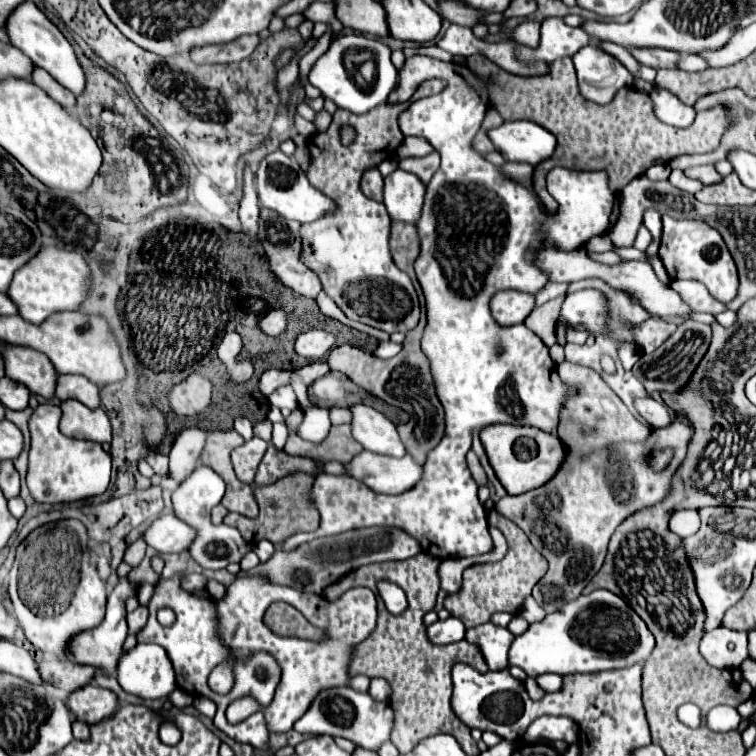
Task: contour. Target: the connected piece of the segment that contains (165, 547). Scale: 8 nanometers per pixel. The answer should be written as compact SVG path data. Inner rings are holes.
M163 514L149 526L143 538L159 554L183 552L191 546L191 526L179 520L175 514Z

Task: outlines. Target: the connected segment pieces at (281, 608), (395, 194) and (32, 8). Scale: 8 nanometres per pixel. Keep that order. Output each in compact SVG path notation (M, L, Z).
M285 602L273 604L267 612L263 622L279 636L295 636L301 640L313 640L313 642L323 642L327 636L323 630L315 626L307 626L307 620L299 610L293 610Z
M395 170L385 178L383 202L391 220L403 224L417 224L421 218L425 198L425 184L411 172Z
M23 2L9 16L9 26L5 26L5 32L9 34L15 48L19 48L25 56L29 56L35 66L47 70L61 86L71 90L75 96L81 96L85 92L85 84L87 84L85 72L75 56L71 42L59 32L59 28L33 2Z

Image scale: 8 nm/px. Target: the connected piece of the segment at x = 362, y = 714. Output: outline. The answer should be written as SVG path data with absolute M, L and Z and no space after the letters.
M339 686L321 690L293 728L297 732L307 732L307 734L327 734L333 738L341 736L361 748L377 752L383 746L383 742L391 740L393 724L395 724L393 710L387 702L377 702L369 694L357 692L351 686Z

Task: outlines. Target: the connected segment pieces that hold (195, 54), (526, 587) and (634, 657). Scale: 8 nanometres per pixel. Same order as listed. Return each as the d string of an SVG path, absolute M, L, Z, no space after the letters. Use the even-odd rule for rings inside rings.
M253 34L221 46L203 46L203 48L191 50L189 56L197 64L231 64L231 62L241 62L249 58L259 44L261 44L261 38Z
M489 512L489 522L495 524L503 532L509 544L509 552L499 562L483 564L483 566L469 566L463 572L461 590L445 598L445 608L451 612L451 616L461 618L467 626L485 624L497 612L515 614L519 606L522 606L526 598L531 595L533 586L539 582L539 574L543 576L547 570L545 558L541 554L535 554L535 548L531 546L529 538L523 534L521 528L517 528L511 520L499 516L497 512Z
M593 590L587 596L583 594L567 602L561 610L547 614L543 622L531 624L527 632L517 636L509 650L509 664L523 668L527 676L541 676L545 672L603 672L643 664L645 658L651 656L653 648L653 634L629 604L609 590Z

